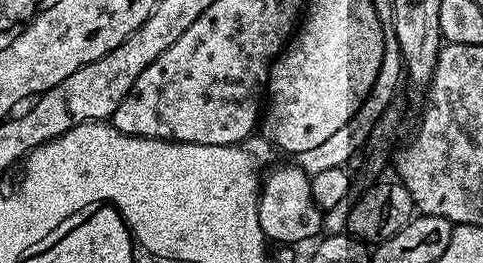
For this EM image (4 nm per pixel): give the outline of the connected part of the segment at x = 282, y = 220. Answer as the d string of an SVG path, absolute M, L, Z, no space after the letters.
M301 165L278 166L270 175L263 177L260 182L258 195L258 219L262 235L271 243L294 244L290 242L306 242L317 239L322 226L323 211L312 200L310 175Z

